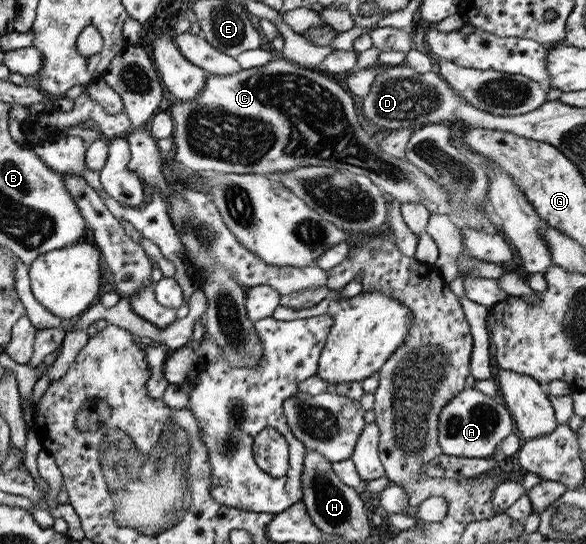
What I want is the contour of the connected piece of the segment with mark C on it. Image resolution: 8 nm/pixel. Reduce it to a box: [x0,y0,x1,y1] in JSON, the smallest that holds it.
[171,55,452,214]

